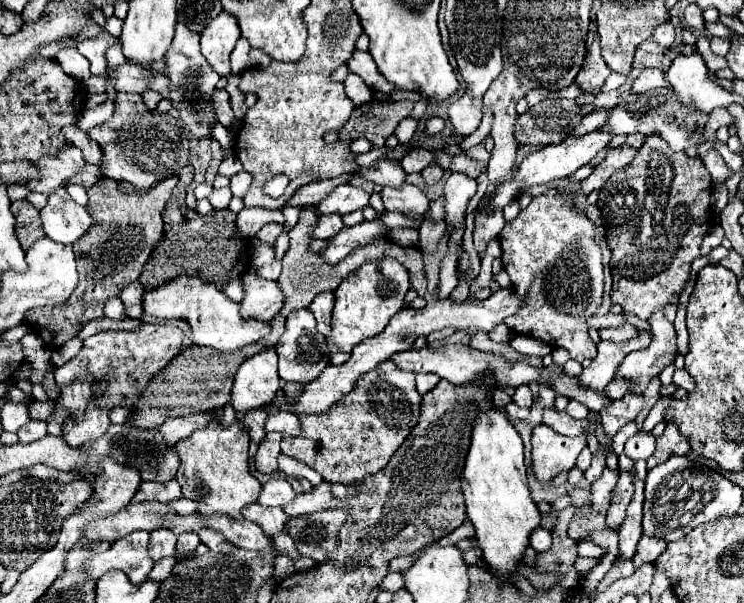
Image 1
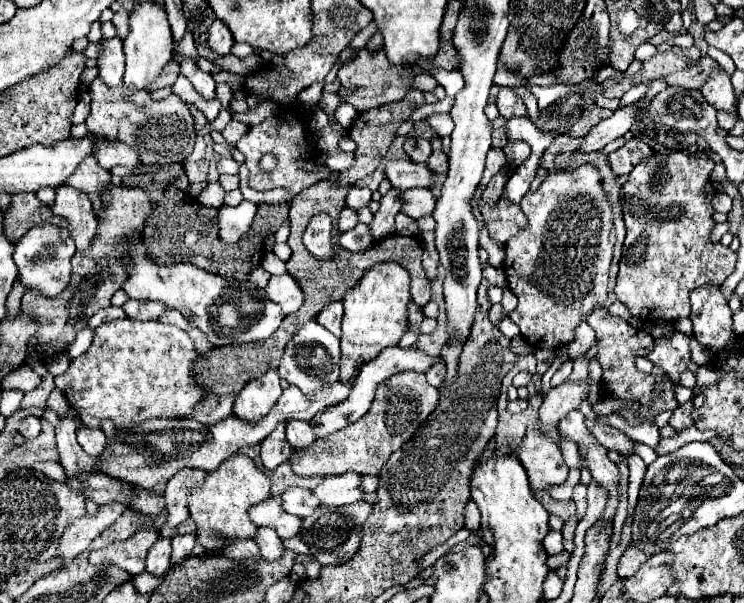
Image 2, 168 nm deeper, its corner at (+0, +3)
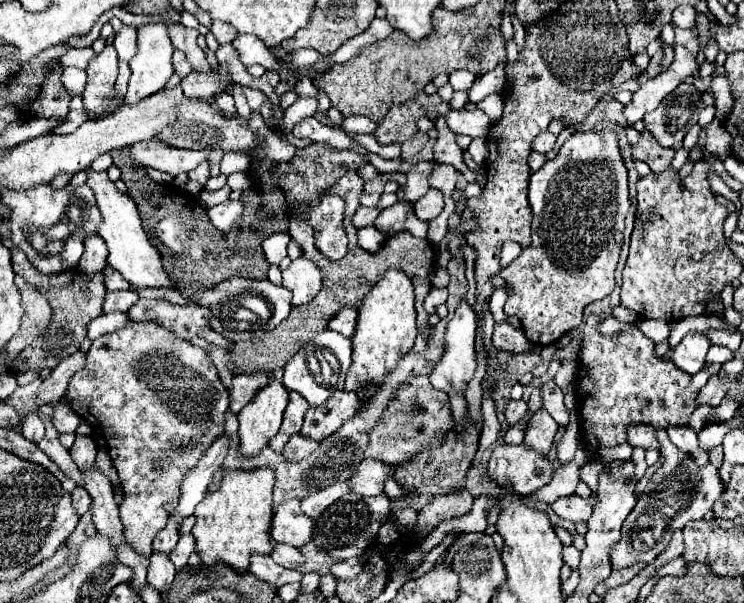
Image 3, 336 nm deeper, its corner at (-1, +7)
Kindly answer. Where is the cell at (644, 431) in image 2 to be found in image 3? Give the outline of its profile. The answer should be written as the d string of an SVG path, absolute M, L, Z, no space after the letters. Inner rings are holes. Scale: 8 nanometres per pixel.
M657 430L661 442L661 454L665 456L663 466L651 476L647 492L639 496L637 506L631 510L623 524L621 540L611 548L611 566L627 568L635 562L653 562L669 544L675 530L683 530L689 520L699 520L713 508L713 504L723 494L723 482L713 464L699 468L695 460L687 460L687 454L681 452L667 436L665 430Z

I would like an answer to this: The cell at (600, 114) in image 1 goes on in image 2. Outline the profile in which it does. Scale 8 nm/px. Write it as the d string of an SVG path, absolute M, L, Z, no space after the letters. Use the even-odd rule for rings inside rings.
M649 81L645 83L640 83L638 86L632 87L620 100L620 106L624 107L628 104L639 101L640 99L645 98L646 93L649 88Z

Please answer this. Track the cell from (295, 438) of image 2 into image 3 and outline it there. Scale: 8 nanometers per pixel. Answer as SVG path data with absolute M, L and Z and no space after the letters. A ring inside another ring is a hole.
M295 434L291 440L289 440L289 444L283 448L283 456L287 458L287 460L291 460L291 462L297 462L297 460L301 460L301 458L307 458L311 452L315 452L319 448L319 444L317 442L313 442L313 440L307 440L305 436L301 436L301 434Z

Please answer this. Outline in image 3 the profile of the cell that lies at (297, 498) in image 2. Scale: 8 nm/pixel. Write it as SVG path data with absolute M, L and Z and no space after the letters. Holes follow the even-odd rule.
M345 480L345 482L337 482L337 484L329 486L329 488L325 488L325 490L319 490L319 492L315 492L315 494L307 496L307 500L301 502L301 510L303 510L311 520L317 520L317 518L325 512L325 508L327 508L329 504L333 504L335 500L339 500L339 498L341 498L343 494L347 494L347 492L349 492L347 480Z

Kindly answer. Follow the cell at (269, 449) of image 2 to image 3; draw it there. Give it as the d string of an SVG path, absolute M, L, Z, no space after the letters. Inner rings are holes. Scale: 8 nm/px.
M289 392L289 406L287 406L287 410L285 410L281 430L279 430L277 436L273 436L271 442L269 442L269 446L271 446L275 452L281 452L283 446L287 444L287 440L301 430L301 424L303 424L303 418L305 418L307 408L309 408L309 404L307 404L297 392Z

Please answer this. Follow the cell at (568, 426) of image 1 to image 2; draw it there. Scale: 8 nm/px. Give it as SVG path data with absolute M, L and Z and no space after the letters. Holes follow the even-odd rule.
M596 422L596 424L590 428L590 432L592 432L592 436L594 436L606 450L616 450L616 452L620 452L620 454L624 454L624 456L632 454L634 442L632 442L630 438L626 438L624 432L616 430L616 428L612 428L612 426L600 424L600 422Z

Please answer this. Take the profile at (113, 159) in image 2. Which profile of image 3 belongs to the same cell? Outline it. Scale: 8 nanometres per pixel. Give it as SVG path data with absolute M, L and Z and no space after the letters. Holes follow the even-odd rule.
M153 138L143 144L133 144L131 156L137 162L141 162L143 166L177 176L181 172L195 170L203 160L207 160L207 150L175 148L175 146L169 146L157 138Z

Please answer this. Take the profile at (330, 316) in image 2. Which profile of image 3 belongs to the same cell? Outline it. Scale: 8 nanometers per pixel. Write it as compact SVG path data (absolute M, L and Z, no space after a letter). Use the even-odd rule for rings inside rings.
M345 308L341 310L335 320L331 320L329 328L343 334L345 338L351 338L353 332L355 332L355 326L357 326L357 310L351 310L351 308Z

